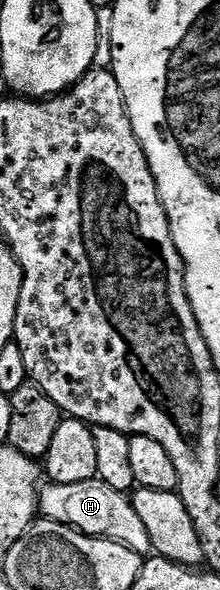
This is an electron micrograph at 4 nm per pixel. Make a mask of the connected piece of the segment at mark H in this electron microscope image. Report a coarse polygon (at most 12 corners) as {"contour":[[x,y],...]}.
{"contour":[[102,479],[46,482],[44,518],[153,551],[132,498]]}

